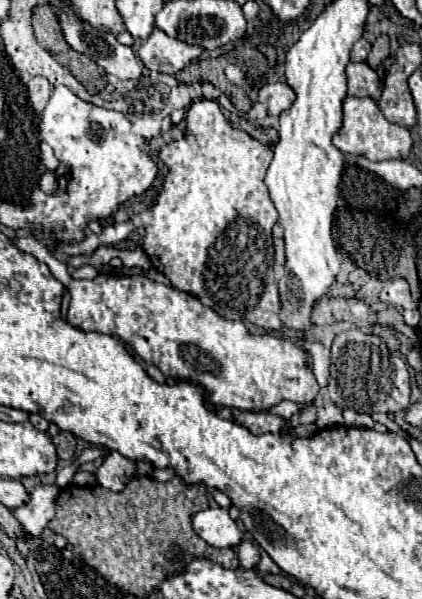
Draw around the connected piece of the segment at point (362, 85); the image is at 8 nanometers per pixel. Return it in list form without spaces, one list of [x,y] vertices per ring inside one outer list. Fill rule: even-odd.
[[[349,63],[347,79],[349,79],[347,95],[371,97],[375,101],[381,99],[381,79],[367,63]]]

